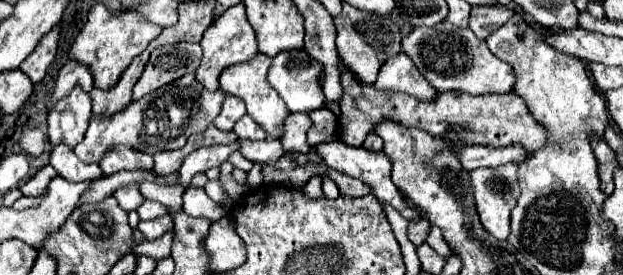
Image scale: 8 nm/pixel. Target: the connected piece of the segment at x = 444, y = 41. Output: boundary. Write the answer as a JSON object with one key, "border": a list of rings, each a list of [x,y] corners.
{"border":[[[441,21],[435,27],[415,27],[403,39],[403,53],[411,57],[421,75],[439,91],[459,91],[469,95],[487,95],[487,93],[509,93],[515,83],[513,69],[497,59],[485,41],[477,39],[471,29],[459,29]]]}

